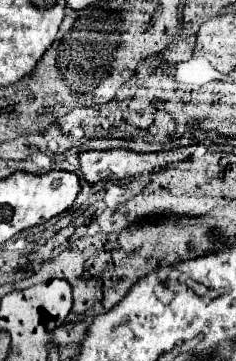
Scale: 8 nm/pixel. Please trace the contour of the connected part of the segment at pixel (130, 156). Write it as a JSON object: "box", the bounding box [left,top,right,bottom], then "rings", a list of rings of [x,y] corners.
{"box":[80,146,196,184],"rings":[[[196,146],[174,148],[168,152],[138,154],[130,150],[108,150],[108,152],[82,152],[80,172],[86,182],[94,184],[100,180],[122,180],[128,176],[138,176],[144,172],[156,172],[164,166],[182,162],[194,154]]]}

